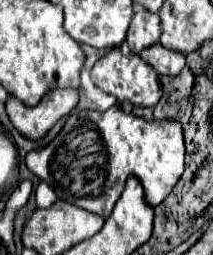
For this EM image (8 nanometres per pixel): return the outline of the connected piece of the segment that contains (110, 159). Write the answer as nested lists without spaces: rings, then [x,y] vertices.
[[[115,104],[105,112],[77,106],[77,110],[65,118],[65,126],[61,128],[61,132],[45,148],[31,150],[25,162],[27,162],[27,168],[37,178],[45,180],[55,190],[57,198],[107,218],[117,202],[117,196],[121,196],[123,192],[127,176],[131,174],[135,174],[141,180],[145,188],[145,200],[151,206],[157,206],[159,202],[163,202],[183,174],[183,158],[185,158],[185,138],[183,138],[183,128],[179,120],[173,120],[173,118],[145,120],[141,116],[135,116],[133,112],[129,114],[123,112],[123,108]]]

